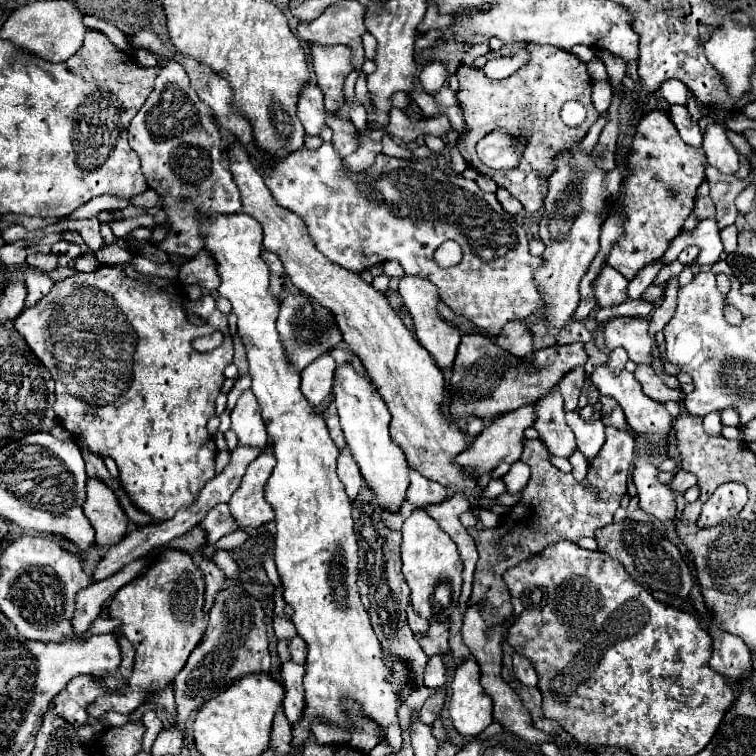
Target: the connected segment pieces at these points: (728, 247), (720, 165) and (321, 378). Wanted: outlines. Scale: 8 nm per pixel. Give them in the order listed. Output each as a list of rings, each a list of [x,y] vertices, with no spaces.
[[[727,226],[725,230],[721,230],[721,242],[723,242],[727,254],[735,252],[735,248],[737,248],[737,228],[735,226]]]
[[[711,124],[707,128],[703,148],[707,152],[707,162],[721,174],[735,174],[739,170],[739,154],[721,124]]]
[[[329,354],[319,356],[301,372],[301,392],[309,400],[309,404],[315,406],[325,402],[325,396],[331,394],[333,374],[335,374],[335,360]]]

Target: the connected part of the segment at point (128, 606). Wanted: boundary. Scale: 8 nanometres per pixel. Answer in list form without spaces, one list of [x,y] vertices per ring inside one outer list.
[[[165,548],[153,558],[141,578],[123,586],[109,604],[109,618],[121,620],[113,634],[125,636],[135,648],[135,662],[129,680],[123,680],[121,692],[107,692],[89,706],[89,716],[99,718],[103,712],[115,710],[129,716],[155,692],[173,684],[173,678],[183,670],[189,654],[205,634],[203,612],[205,580],[193,556]]]

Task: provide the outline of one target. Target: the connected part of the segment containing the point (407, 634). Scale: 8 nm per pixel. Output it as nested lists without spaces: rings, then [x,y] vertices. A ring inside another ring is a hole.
[[[363,486],[361,494],[353,502],[353,520],[355,520],[355,532],[359,540],[359,574],[363,582],[369,586],[369,616],[371,616],[371,626],[381,642],[383,652],[389,652],[409,664],[409,670],[415,678],[415,682],[423,680],[423,670],[427,664],[427,654],[421,650],[417,644],[405,616],[405,608],[409,604],[409,586],[401,574],[401,556],[399,556],[399,546],[401,546],[401,534],[389,530],[381,522],[381,508],[373,500],[373,492]]]

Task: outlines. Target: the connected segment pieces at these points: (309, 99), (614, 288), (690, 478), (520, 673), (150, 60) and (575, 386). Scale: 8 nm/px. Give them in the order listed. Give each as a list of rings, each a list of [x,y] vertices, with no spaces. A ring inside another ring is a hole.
[[[305,86],[297,102],[297,116],[303,122],[307,136],[319,136],[327,128],[325,114],[323,92],[317,86]]]
[[[603,264],[601,274],[593,282],[593,294],[601,308],[621,304],[627,300],[627,280],[609,264]]]
[[[679,470],[677,476],[673,478],[673,482],[671,482],[669,486],[671,486],[671,490],[673,490],[675,494],[683,494],[687,488],[691,488],[691,486],[695,486],[695,484],[697,484],[697,476],[695,476],[695,474],[685,472],[685,470]]]
[[[513,654],[513,670],[515,670],[515,678],[523,686],[537,686],[537,674],[535,674],[535,670],[527,658]]]
[[[135,50],[135,60],[139,66],[157,66],[157,58],[149,50]]]
[[[575,368],[575,370],[567,372],[567,376],[559,382],[557,388],[559,388],[561,396],[563,396],[563,402],[565,402],[567,410],[577,410],[577,402],[579,402],[583,384],[585,384],[583,368]]]

